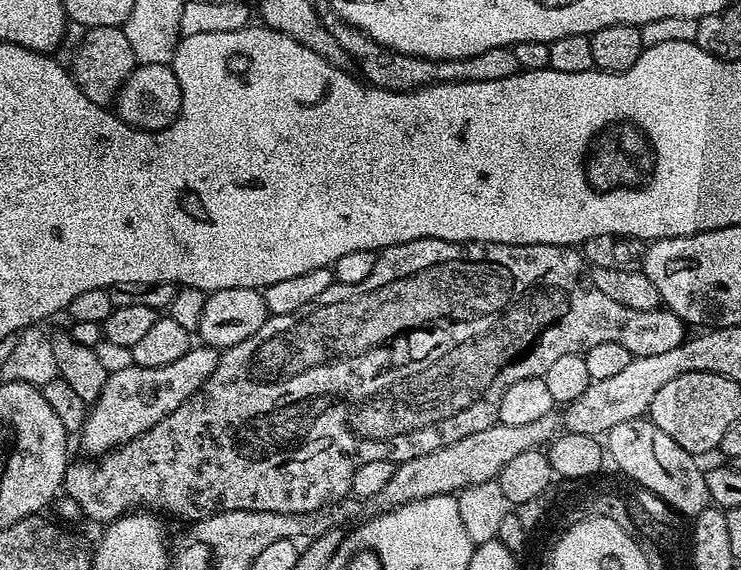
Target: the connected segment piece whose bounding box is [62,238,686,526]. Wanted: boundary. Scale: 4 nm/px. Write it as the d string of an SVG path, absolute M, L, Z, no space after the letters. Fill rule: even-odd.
M418 238L414 242L402 242L389 248L380 249L374 262L374 270L370 270L370 275L367 276L366 282L358 282L355 286L346 286L345 284L334 282L326 291L318 294L318 298L314 298L314 302L306 302L306 306L294 310L294 314L269 315L264 325L254 334L250 334L250 338L223 349L220 352L218 366L214 366L214 372L210 374L210 378L206 378L204 385L193 396L186 398L186 402L182 402L182 406L178 406L178 410L166 414L166 418L162 418L162 422L158 422L153 428L146 430L141 436L131 440L129 444L122 444L119 448L114 448L112 451L104 453L103 456L95 457L93 460L88 458L80 458L84 460L73 459L64 474L62 492L63 495L70 497L74 502L78 502L81 517L87 518L89 516L94 523L100 524L99 526L107 526L113 520L117 520L118 517L133 510L152 510L156 508L161 508L161 510L156 509L161 513L169 512L172 516L181 516L184 522L195 522L207 516L213 516L219 512L229 512L230 510L266 510L267 512L277 512L278 514L306 516L309 512L319 512L327 509L329 507L328 500L336 500L332 502L343 501L340 499L344 495L347 497L351 493L354 470L358 470L358 466L362 466L366 462L391 460L395 465L401 464L415 456L430 454L442 446L450 446L454 442L462 442L462 438L467 438L469 434L478 434L482 430L494 426L498 423L498 405L502 402L502 394L506 394L506 386L514 386L514 382L520 381L521 378L543 377L546 374L546 370L550 370L550 365L558 358L563 358L565 354L574 354L575 352L583 354L590 350L590 346L598 346L598 342L618 342L618 346L626 346L626 350L630 350L630 354L633 357L661 354L665 353L666 350L674 349L682 343L686 339L686 332L684 331L686 331L684 321L663 306L654 310L630 310L630 306L621 306L620 303L614 302L614 298L609 298L606 294L602 294L602 290L598 290L598 286L594 286L591 275L586 271L586 261L583 255L575 247L567 244L451 244L438 238Z

